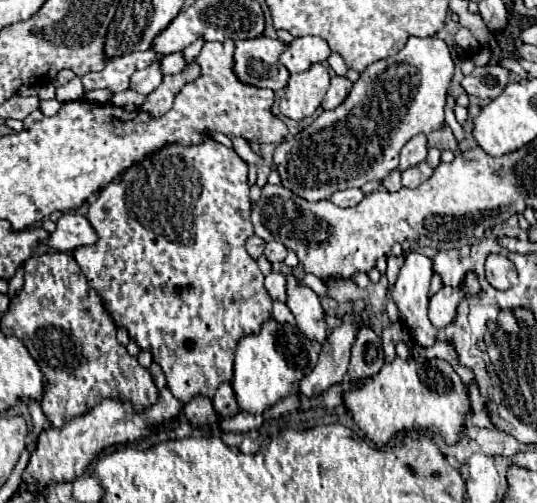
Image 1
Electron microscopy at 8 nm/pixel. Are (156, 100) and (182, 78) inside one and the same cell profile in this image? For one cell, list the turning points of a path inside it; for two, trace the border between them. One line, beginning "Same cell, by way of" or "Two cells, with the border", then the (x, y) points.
Same cell, by way of (158, 93)

